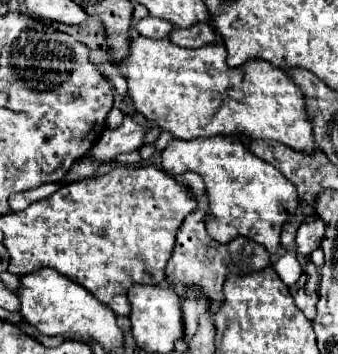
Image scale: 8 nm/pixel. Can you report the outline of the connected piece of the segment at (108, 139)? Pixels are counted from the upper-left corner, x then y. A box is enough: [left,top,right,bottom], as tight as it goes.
[87,116,143,164]

